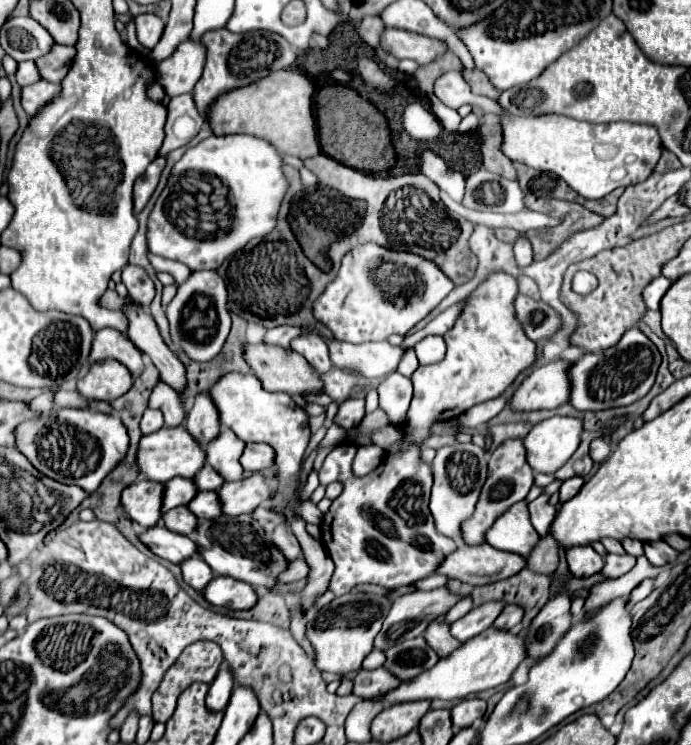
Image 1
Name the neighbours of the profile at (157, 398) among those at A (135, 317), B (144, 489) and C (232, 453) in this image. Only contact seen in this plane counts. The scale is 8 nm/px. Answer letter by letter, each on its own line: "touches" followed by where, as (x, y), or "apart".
A: touches (171, 387)
B: apart
C: apart

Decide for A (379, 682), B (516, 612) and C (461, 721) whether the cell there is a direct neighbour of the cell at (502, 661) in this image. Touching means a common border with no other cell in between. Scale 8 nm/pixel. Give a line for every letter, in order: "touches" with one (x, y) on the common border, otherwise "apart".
A: touches (388, 691)
B: touches (501, 629)
C: touches (466, 698)

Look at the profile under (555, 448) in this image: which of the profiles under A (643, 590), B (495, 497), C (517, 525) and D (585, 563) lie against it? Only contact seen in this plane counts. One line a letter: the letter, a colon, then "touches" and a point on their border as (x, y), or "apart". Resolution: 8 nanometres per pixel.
A: apart
B: touches (525, 457)
C: apart
D: apart

